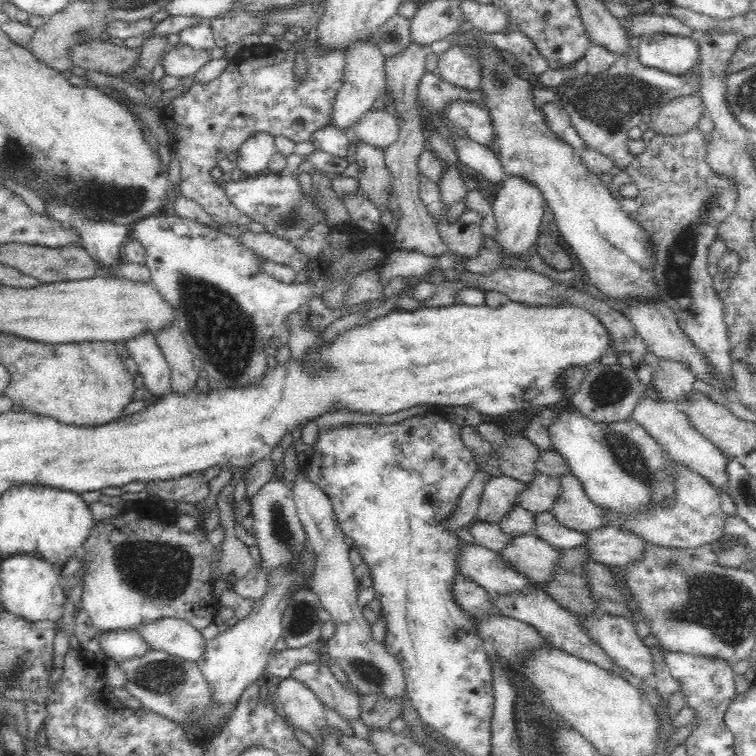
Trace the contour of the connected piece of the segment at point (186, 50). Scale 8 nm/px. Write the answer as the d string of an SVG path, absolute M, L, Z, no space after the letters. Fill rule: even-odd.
M178 43L163 52L159 61L165 75L184 78L193 75L210 60L210 52L198 51Z

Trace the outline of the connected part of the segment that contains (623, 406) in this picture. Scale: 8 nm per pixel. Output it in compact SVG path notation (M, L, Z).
M618 363L593 364L586 374L586 381L582 384L580 391L569 400L574 413L590 419L592 423L620 423L630 418L634 406L648 391L649 389L636 377L634 366L624 368Z

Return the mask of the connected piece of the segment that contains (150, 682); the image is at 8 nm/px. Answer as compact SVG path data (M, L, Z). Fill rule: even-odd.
M148 649L138 658L128 658L116 664L126 677L126 682L121 687L140 702L143 710L152 711L173 720L184 726L189 734L196 732L204 734L204 728L210 728L218 722L223 725L238 704L234 702L226 706L217 706L211 700L210 687L200 673L196 661L188 661L164 651Z

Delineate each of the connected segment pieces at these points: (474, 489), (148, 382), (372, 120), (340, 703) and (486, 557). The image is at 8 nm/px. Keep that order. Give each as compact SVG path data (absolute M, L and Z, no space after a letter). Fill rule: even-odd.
M477 468L468 486L464 488L460 496L456 510L451 520L445 525L449 530L458 532L464 529L470 522L472 523L477 516L482 492L484 492L484 484L490 480L491 475L485 468Z
M142 334L126 341L125 350L130 351L144 379L144 387L151 402L164 399L170 392L171 372L158 346L154 334Z
M369 111L352 126L358 138L384 150L399 138L400 124L386 111Z
M302 662L291 676L310 687L316 696L343 718L359 718L359 693L346 691L330 670L319 662Z
M462 544L458 570L459 574L464 574L484 587L491 596L496 594L512 596L514 592L520 594L538 588L546 592L542 584L529 579L524 573L508 565L499 552L488 550L478 544L476 546Z

